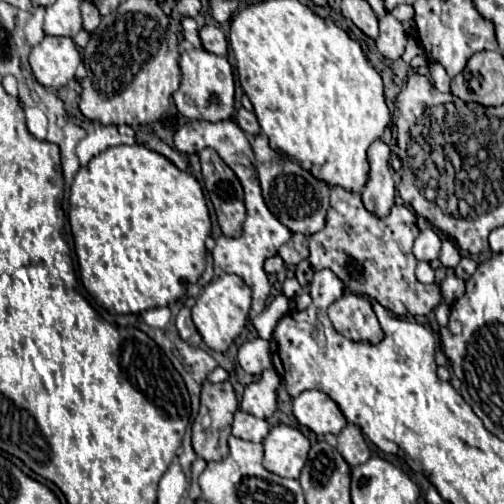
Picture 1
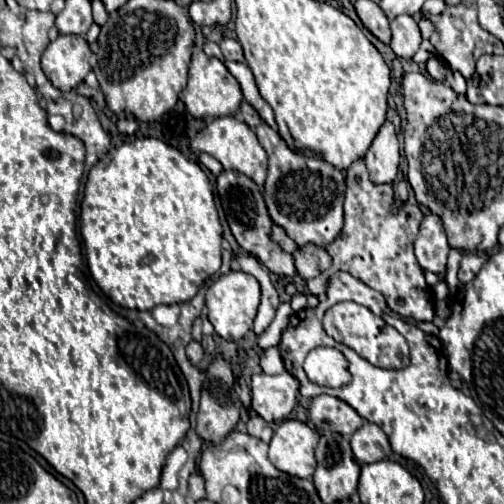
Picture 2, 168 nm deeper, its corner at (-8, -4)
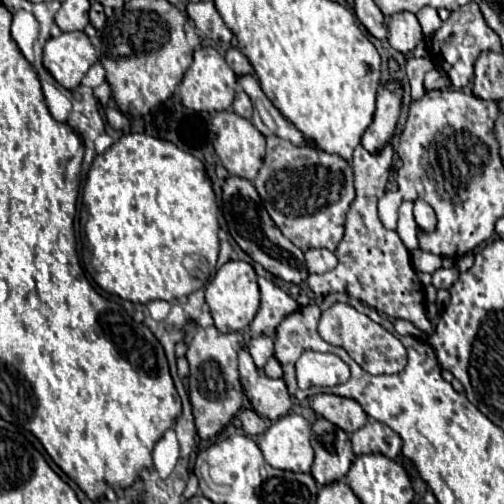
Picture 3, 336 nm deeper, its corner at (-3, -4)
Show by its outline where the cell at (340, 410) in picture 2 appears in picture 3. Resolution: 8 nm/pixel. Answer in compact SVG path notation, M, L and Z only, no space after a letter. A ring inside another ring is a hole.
M335 394L313 396L311 408L319 416L323 416L329 422L337 424L339 428L343 428L347 434L353 434L369 420L369 416L359 406L359 402L355 402L353 398L343 398L343 396L335 396Z

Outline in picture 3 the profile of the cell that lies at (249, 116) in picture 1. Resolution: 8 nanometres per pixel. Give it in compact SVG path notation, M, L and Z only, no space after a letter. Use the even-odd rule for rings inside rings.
M239 88L237 94L235 94L235 102L233 102L233 110L243 116L243 118L251 118L251 112L253 112L253 106L251 106L251 100L249 96Z

